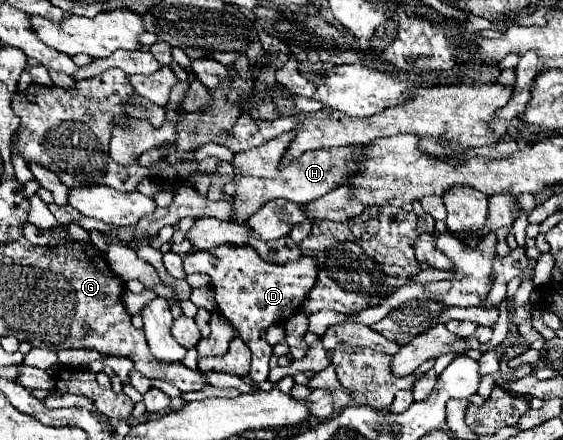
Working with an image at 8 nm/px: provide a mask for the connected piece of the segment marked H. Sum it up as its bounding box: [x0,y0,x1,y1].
[233,133,363,223]

